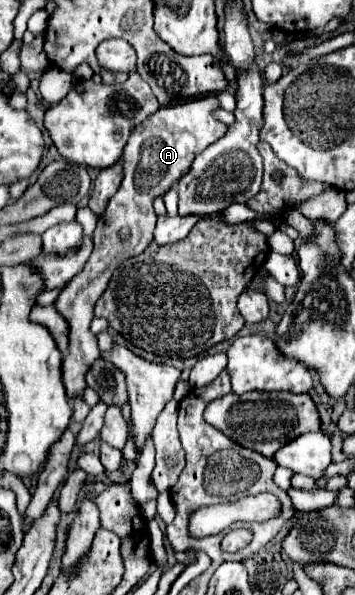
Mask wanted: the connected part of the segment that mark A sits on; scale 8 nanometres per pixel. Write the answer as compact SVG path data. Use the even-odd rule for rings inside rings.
M208 95L204 99L194 99L182 105L160 107L148 121L136 127L124 149L124 181L116 195L110 199L104 215L98 219L96 235L94 235L94 251L86 263L86 267L76 275L60 293L56 301L58 313L62 313L70 323L70 353L64 357L62 377L66 385L66 393L70 403L82 395L86 389L86 373L92 363L100 357L98 341L94 333L90 333L90 321L94 317L94 303L106 291L112 273L118 265L130 257L140 255L154 239L156 213L154 213L154 197L162 197L182 175L188 173L192 161L200 151L208 145L216 143L228 129L224 123L214 119L212 111L218 109L220 103L216 95ZM128 227L130 235L122 241L120 229Z

